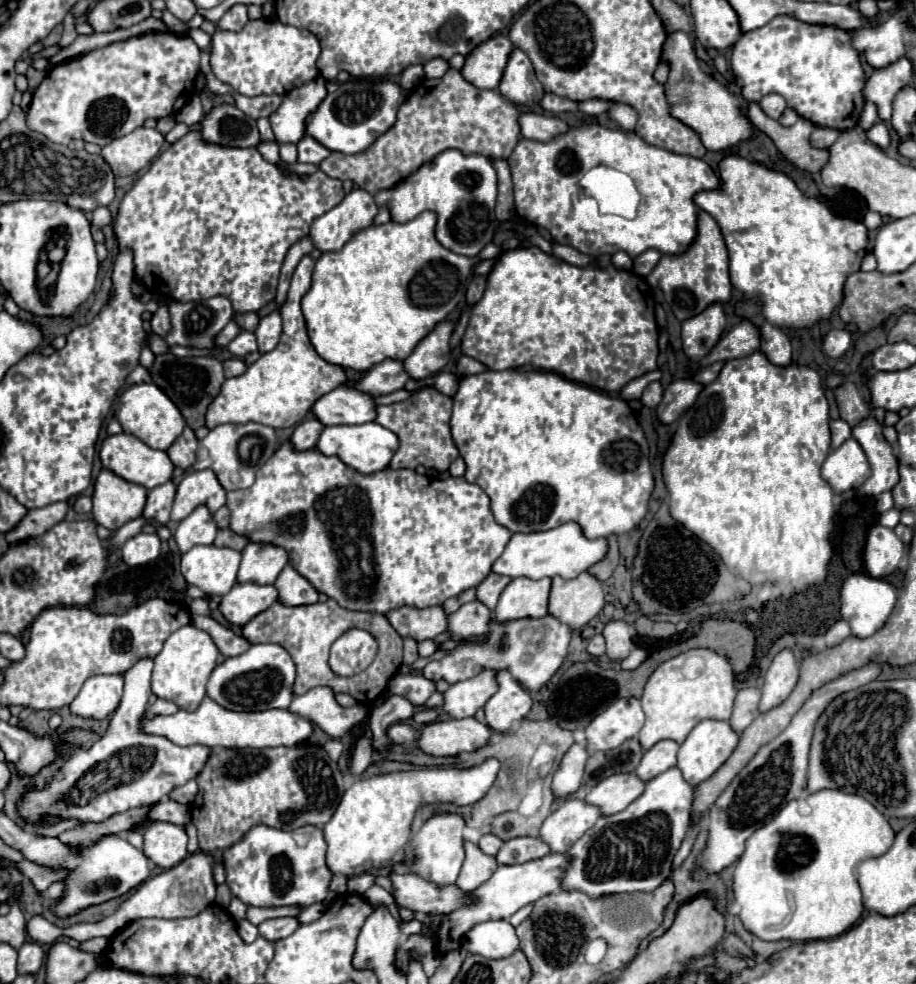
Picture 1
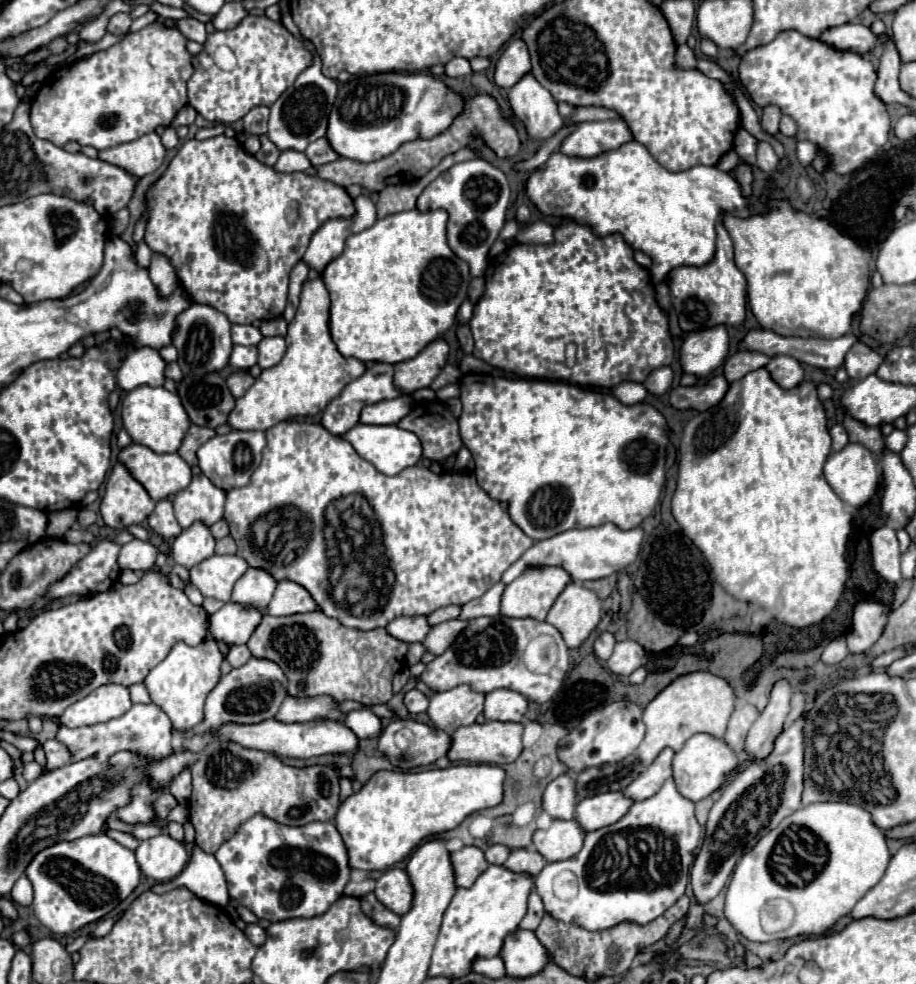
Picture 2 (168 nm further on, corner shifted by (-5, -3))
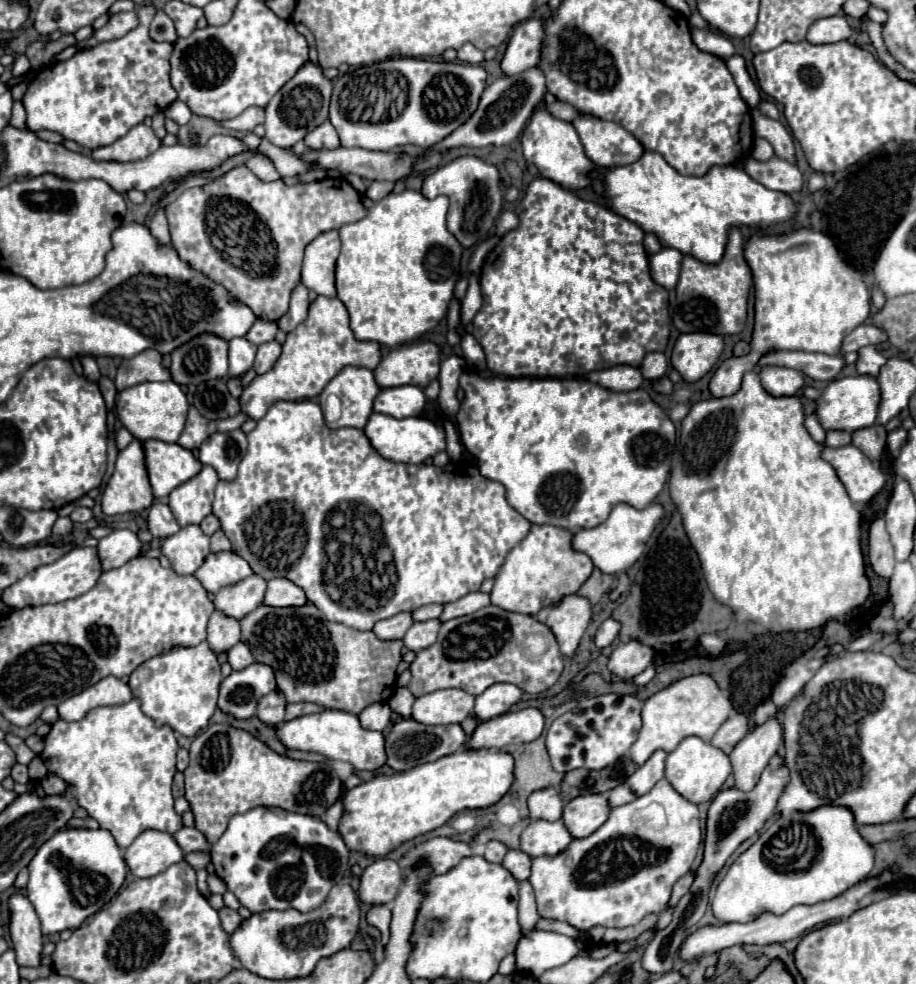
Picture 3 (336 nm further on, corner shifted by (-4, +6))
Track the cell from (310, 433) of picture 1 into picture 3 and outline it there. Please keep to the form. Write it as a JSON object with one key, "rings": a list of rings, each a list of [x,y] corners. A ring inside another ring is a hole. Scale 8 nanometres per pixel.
{"rings":[[[345,367],[327,383],[319,395],[319,403],[325,405],[325,399],[331,393],[343,401],[343,425],[363,429],[373,413],[373,401],[379,393],[379,387],[373,379],[373,371]]]}

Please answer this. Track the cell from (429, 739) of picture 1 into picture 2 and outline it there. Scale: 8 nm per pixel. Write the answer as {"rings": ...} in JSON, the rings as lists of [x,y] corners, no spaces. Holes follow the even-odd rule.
{"rings":[[[486,722],[486,724],[470,724],[460,726],[450,738],[450,750],[448,758],[452,762],[486,762],[486,764],[510,764],[514,762],[522,752],[522,724],[514,722]]]}

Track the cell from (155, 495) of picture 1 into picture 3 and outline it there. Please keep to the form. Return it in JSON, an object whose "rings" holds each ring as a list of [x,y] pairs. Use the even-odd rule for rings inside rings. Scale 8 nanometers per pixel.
{"rings":[[[155,503],[149,509],[149,517],[147,517],[147,525],[149,525],[149,533],[157,539],[167,539],[171,535],[175,535],[181,527],[175,521],[169,505],[165,503]]]}

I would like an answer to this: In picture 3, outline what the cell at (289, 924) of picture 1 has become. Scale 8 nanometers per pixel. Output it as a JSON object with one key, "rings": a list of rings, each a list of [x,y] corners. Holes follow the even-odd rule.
{"rings":[[[223,907],[223,909],[219,909],[217,913],[219,913],[221,927],[223,927],[223,931],[227,931],[227,933],[233,933],[233,929],[237,929],[237,925],[241,925],[241,921],[243,921],[243,919],[237,915],[237,911],[233,911],[233,909],[229,909],[229,907]]]}

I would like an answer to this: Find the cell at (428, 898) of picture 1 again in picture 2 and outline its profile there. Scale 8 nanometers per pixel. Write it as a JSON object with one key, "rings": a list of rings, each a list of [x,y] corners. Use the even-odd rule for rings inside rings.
{"rings":[[[390,868],[376,880],[376,898],[396,914],[406,914],[412,906],[414,888],[402,868]]]}

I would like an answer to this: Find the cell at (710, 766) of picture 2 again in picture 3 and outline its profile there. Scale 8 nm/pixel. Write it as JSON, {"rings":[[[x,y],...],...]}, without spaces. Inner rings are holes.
{"rings":[[[699,737],[683,739],[677,745],[677,749],[667,755],[667,761],[665,761],[665,779],[673,785],[673,789],[679,795],[683,795],[687,801],[691,801],[695,805],[711,801],[721,791],[721,787],[729,775],[731,775],[729,757],[725,753],[721,753],[721,749],[701,741]]]}

